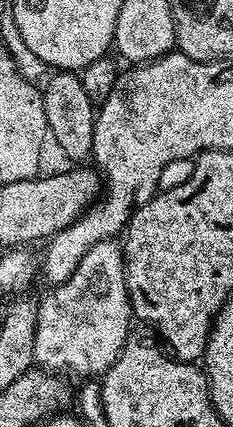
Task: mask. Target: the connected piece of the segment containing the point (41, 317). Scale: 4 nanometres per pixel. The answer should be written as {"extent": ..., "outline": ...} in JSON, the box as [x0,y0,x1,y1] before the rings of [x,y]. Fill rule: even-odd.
{"extent":[35,241,133,380],"outline":[[[118,241],[98,242],[81,256],[81,264],[73,268],[69,280],[58,283],[52,294],[47,294],[38,303],[37,340],[35,361],[43,370],[59,376],[72,374],[78,380],[95,380],[106,374],[107,369],[121,356],[127,335],[132,333],[133,315],[127,298],[127,273],[123,263],[123,248]]]}

